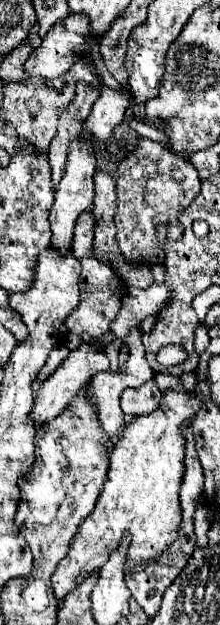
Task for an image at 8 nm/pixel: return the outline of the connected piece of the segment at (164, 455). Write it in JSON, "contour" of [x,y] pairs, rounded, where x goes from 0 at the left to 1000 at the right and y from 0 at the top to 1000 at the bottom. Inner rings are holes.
{"contour":[[[759,622],[723,642],[723,651],[677,664],[623,664],[559,683],[559,693],[505,722],[505,741],[477,766],[477,779],[441,798],[441,808],[423,821],[359,840],[350,856],[323,862],[323,872],[305,891],[268,901],[250,914],[250,936],[277,939],[295,930],[305,949],[350,939],[368,926],[386,926],[414,914],[459,910],[486,901],[486,891],[505,882],[523,882],[550,869],[559,853],[595,853],[605,866],[586,872],[586,891],[577,891],[577,914],[623,914],[641,907],[668,907],[695,901],[805,859],[805,843],[823,840],[823,805],[805,798],[814,779],[823,779],[823,760],[841,757],[832,731],[841,731],[841,702],[823,696],[823,686],[850,683],[877,670],[877,664],[914,654],[914,629],[859,629],[859,626],[795,626]]]}

